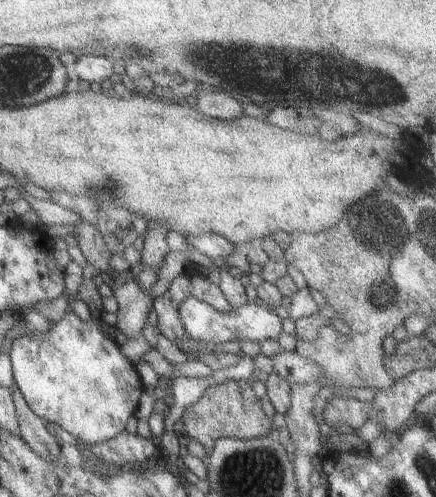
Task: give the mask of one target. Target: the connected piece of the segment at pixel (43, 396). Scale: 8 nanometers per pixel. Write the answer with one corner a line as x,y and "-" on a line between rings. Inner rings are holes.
65,311
59,320
49,320
49,330
40,332
38,328
29,336
12,340
8,355
11,372
29,410
83,443
101,443
125,431
126,420
135,414
144,387
134,366
125,360
117,340
111,339
91,317
80,320
73,311

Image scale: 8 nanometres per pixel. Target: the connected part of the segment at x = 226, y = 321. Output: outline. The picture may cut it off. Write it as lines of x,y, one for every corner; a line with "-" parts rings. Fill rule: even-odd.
185,298
177,309
179,320
188,338
200,340
203,343
223,343
232,340
263,341
264,339
276,339
280,334
281,322
279,316
268,308
261,308
253,302
247,302
242,306
233,306
229,311
219,311
209,304
196,298

